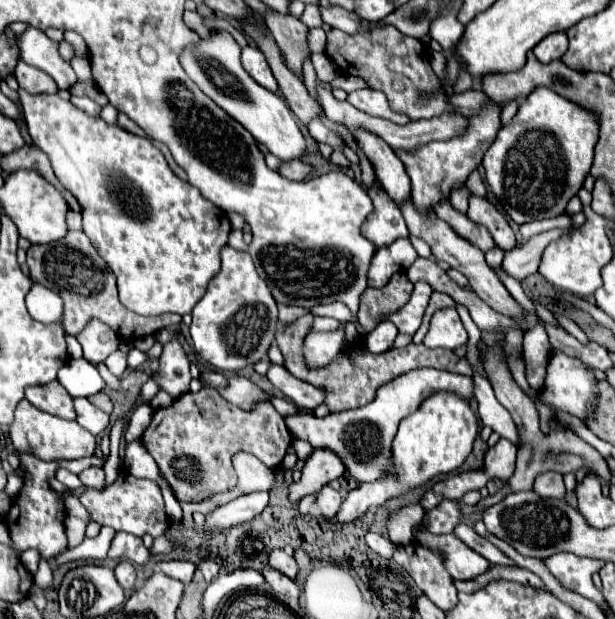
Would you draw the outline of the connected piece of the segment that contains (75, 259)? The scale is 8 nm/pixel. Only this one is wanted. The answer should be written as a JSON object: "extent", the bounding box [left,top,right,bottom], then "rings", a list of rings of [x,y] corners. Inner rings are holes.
{"extent":[27,230,181,342],"rings":[[[71,230],[63,242],[51,242],[47,246],[31,246],[27,250],[27,266],[29,276],[33,282],[49,288],[63,300],[63,328],[67,334],[77,336],[93,318],[107,324],[121,340],[133,342],[145,336],[153,336],[161,328],[171,328],[181,324],[179,314],[163,314],[163,316],[139,316],[131,314],[119,298],[117,298],[117,286],[115,276],[103,262],[103,258],[97,254],[97,250],[91,246],[85,232]]]}

